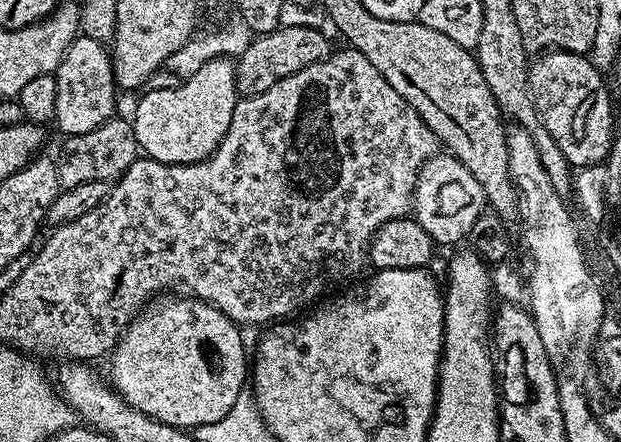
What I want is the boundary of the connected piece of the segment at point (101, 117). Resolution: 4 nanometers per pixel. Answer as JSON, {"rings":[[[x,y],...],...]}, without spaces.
{"rings":[[[80,34],[74,39],[65,57],[61,57],[59,68],[53,72],[56,79],[56,109],[53,123],[63,130],[64,136],[89,133],[116,114],[117,88],[111,61],[110,50],[85,34]]]}

